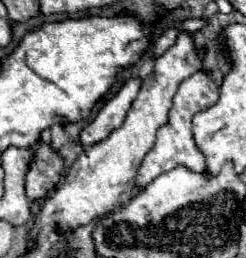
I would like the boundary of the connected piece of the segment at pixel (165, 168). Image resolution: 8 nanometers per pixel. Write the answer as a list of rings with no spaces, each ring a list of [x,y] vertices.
[[[195,72],[193,76],[189,76],[187,80],[181,82],[175,98],[173,98],[173,106],[169,110],[169,120],[167,124],[163,124],[157,132],[157,142],[153,146],[153,150],[145,156],[141,168],[139,168],[139,174],[137,174],[137,186],[145,186],[149,182],[153,182],[159,174],[163,172],[169,172],[177,166],[187,166],[195,172],[206,171],[207,165],[205,157],[201,156],[201,152],[197,150],[195,142],[193,142],[193,134],[191,134],[191,118],[195,112],[199,110],[205,110],[209,108],[209,104],[215,104],[217,102],[217,86],[215,82],[203,72]]]

